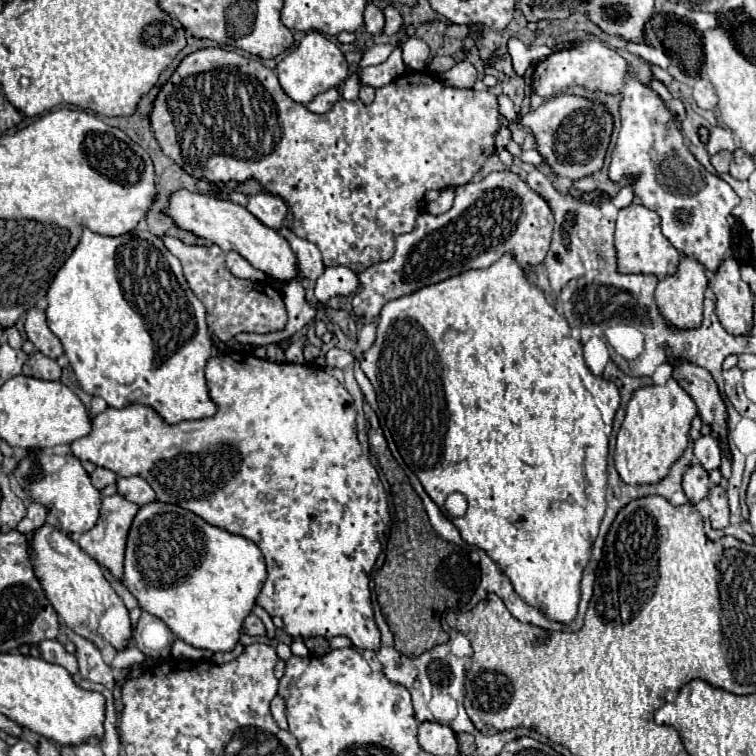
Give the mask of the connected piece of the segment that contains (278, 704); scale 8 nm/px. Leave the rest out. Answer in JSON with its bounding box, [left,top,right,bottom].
[270,697,288,729]

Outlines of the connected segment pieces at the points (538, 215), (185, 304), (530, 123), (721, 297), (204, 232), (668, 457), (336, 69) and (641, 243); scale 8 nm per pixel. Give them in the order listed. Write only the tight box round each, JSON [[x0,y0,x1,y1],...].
[[352,169,554,323],[46,229,216,423],[520,93,612,181],[708,259,754,335],[162,189,296,281],[616,379,698,485],[276,31,348,105],[614,205,680,277]]

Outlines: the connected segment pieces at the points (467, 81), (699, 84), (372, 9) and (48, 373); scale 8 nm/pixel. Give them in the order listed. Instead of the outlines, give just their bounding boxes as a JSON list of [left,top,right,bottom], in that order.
[[440,61,476,89],[692,79,718,109],[364,3,384,35],[22,351,62,381]]

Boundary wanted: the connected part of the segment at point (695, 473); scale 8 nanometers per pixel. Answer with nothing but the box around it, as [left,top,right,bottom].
[682,465,712,503]

